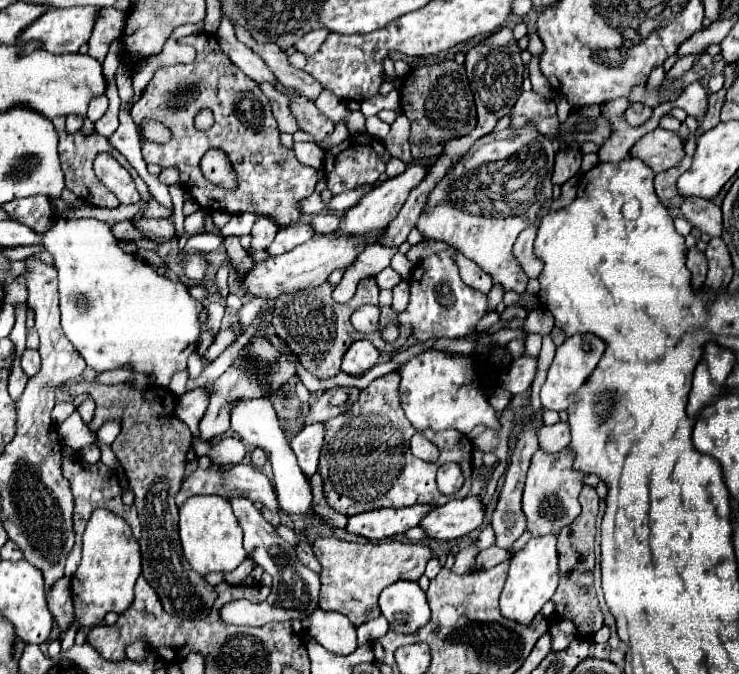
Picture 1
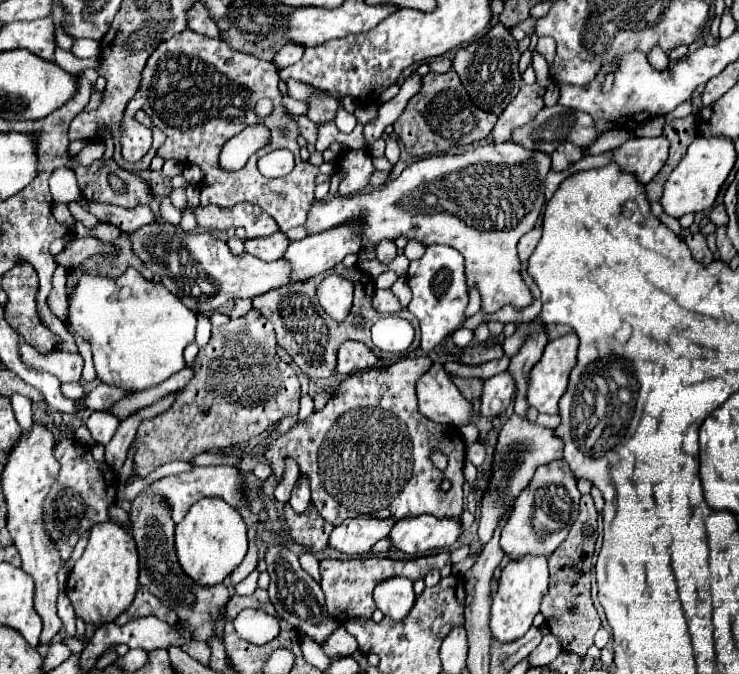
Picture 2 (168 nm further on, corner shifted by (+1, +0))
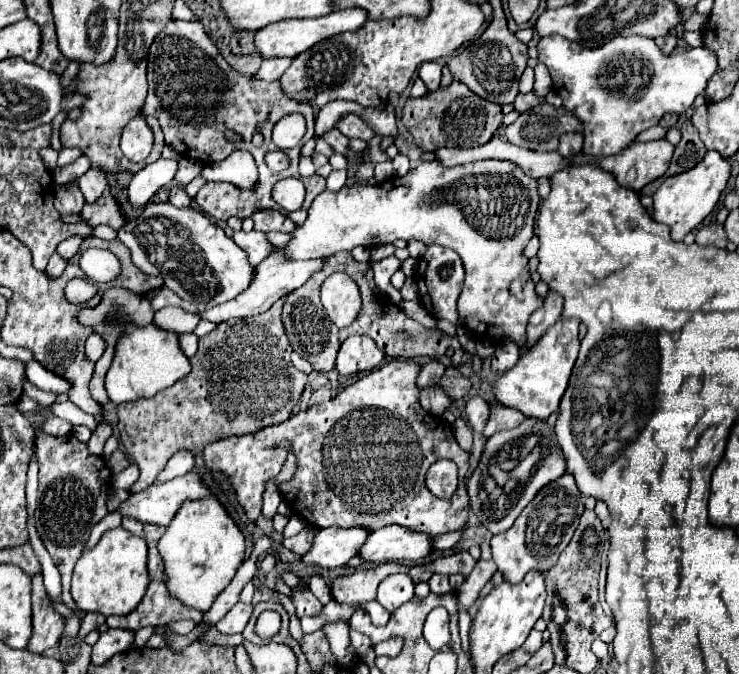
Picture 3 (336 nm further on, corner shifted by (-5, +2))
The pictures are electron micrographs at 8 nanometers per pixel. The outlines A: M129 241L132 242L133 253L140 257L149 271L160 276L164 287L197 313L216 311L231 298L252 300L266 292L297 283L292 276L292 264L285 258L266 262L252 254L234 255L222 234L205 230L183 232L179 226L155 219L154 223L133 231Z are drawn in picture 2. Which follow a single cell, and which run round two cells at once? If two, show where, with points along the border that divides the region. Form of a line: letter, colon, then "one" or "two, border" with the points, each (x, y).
A: one

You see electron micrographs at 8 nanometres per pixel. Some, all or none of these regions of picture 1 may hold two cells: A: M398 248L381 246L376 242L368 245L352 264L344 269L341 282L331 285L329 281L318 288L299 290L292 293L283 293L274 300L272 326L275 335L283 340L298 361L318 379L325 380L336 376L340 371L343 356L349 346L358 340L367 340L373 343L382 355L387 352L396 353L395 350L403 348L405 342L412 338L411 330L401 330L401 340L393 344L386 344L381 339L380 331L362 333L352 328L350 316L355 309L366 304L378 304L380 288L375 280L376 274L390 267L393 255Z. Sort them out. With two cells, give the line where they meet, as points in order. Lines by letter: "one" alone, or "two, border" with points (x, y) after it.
A: two, border (373, 277), (364, 277), (343, 303), (338, 303), (330, 296), (334, 285)

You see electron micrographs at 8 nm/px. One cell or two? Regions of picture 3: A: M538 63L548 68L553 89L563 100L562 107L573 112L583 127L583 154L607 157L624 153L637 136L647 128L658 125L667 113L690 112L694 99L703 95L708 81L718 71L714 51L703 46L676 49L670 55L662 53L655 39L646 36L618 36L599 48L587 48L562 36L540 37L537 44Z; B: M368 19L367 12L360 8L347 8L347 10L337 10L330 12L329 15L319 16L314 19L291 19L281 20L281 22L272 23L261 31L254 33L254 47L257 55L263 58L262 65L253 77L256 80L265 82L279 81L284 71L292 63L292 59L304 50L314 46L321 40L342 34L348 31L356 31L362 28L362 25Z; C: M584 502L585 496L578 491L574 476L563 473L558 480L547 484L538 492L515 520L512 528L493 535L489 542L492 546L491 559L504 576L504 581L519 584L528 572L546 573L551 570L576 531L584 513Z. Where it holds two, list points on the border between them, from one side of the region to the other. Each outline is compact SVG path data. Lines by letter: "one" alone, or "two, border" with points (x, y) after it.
A: one
B: two, border (292, 58), (270, 57), (263, 60)
C: one

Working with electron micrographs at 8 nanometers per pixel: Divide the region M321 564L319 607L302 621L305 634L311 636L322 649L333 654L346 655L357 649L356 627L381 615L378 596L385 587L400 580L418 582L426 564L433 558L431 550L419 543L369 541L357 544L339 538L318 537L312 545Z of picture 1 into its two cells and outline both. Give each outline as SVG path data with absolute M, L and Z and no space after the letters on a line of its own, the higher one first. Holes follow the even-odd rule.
M334 536L318 537L312 550L321 564L319 607L343 614L355 627L381 615L378 596L385 587L400 580L418 582L424 575L426 564L433 558L427 546L390 539L357 544Z
M320 607L302 623L305 634L330 653L346 655L357 649L356 627L343 614L321 610Z

